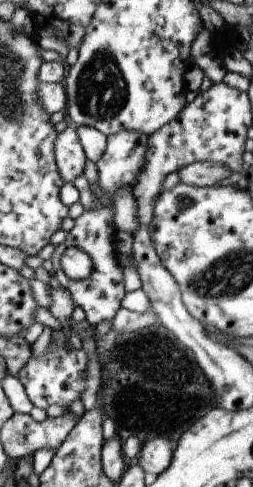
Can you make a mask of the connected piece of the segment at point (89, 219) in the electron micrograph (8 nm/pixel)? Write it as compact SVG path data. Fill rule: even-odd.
M93 198L93 209L85 209L84 212L73 220L73 228L67 232L65 240L54 245L53 255L50 257L53 276L57 279L61 286L71 297L73 305L80 307L84 313L84 319L96 325L103 321L112 321L113 316L120 308L121 298L124 296L123 282L121 279L121 270L117 267L119 262L119 253L115 247L115 234L117 229L111 229L113 221L113 208L103 205L99 199ZM76 247L79 251L83 251L92 261L92 272L87 280L71 280L61 269L61 255L65 249Z

